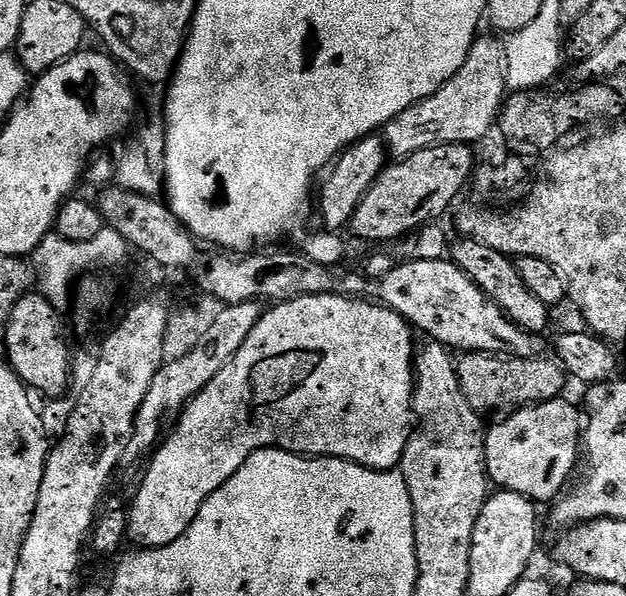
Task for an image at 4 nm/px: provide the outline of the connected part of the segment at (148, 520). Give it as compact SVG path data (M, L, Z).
M319 294L318 296L302 296L289 302L282 302L265 309L260 316L260 323L246 336L246 344L238 348L234 360L204 386L203 392L196 395L179 415L180 423L172 435L169 433L163 439L162 445L151 455L152 463L136 490L136 499L128 510L128 538L136 541L140 548L155 548L169 546L188 531L194 516L198 516L200 505L208 499L250 456L259 450L285 450L291 454L302 454L309 458L341 458L364 466L368 470L394 470L399 467L404 449L408 443L408 435L414 425L412 412L412 387L414 385L414 345L412 346L413 327L407 320L398 316L398 312L377 304L372 300L365 300L360 296L345 296L342 294Z

